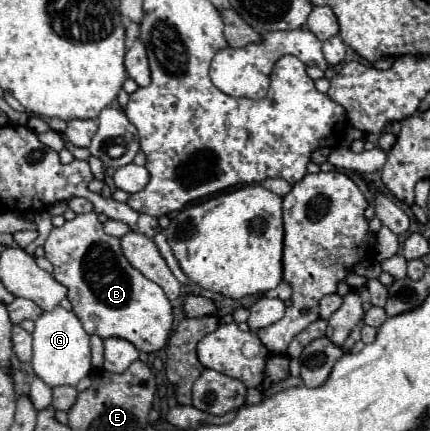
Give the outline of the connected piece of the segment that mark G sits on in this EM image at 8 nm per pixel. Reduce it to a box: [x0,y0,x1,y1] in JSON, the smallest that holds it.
[33,305,91,387]

